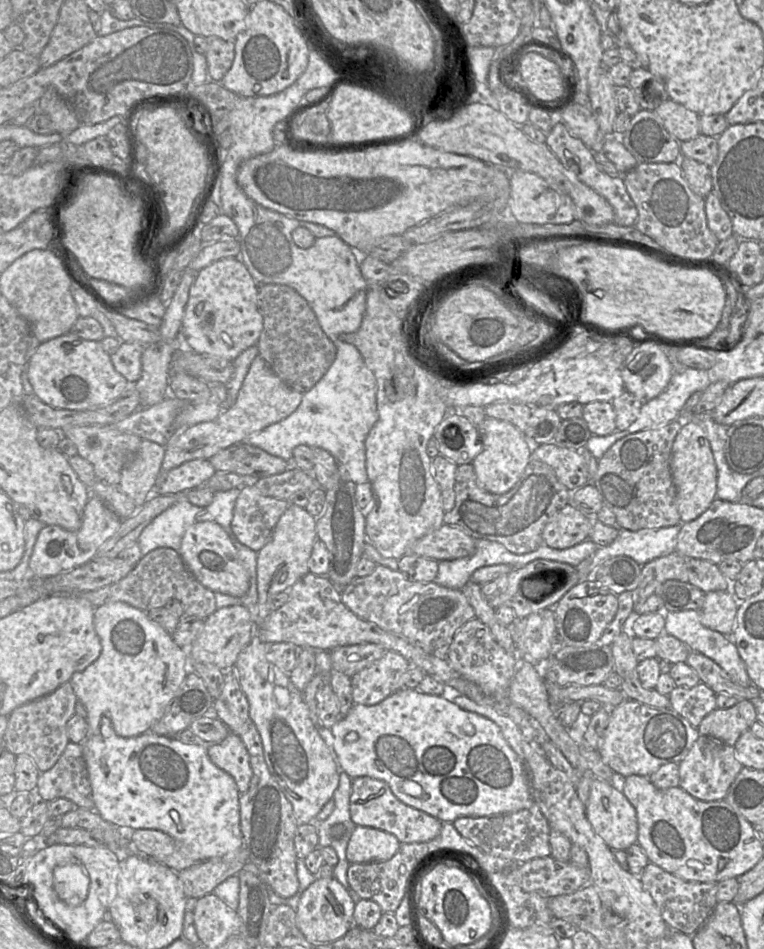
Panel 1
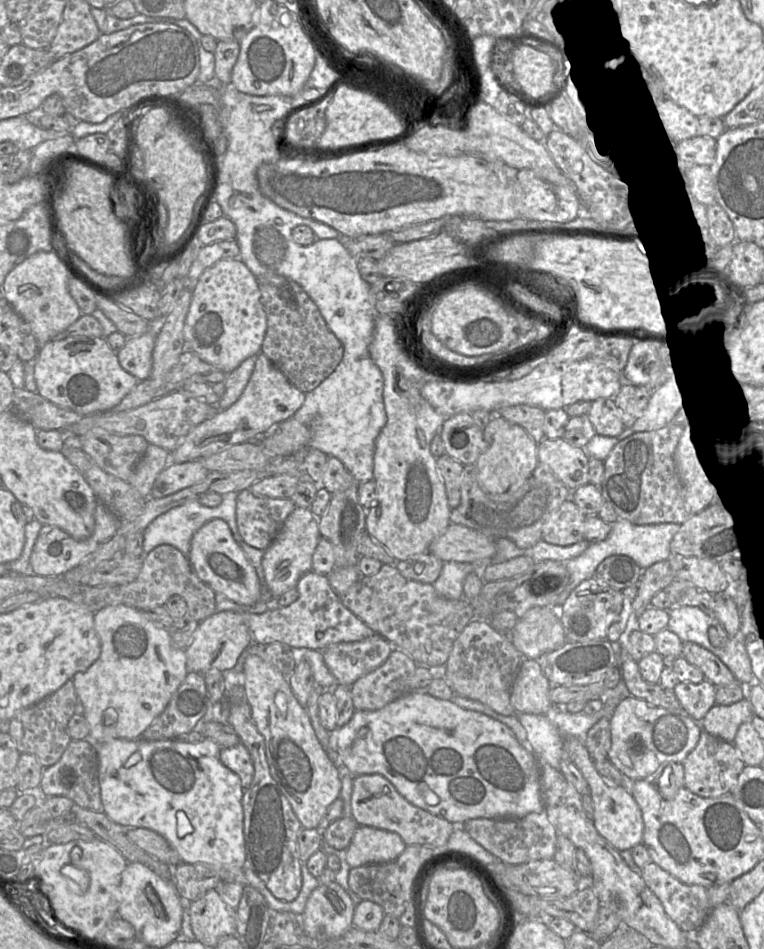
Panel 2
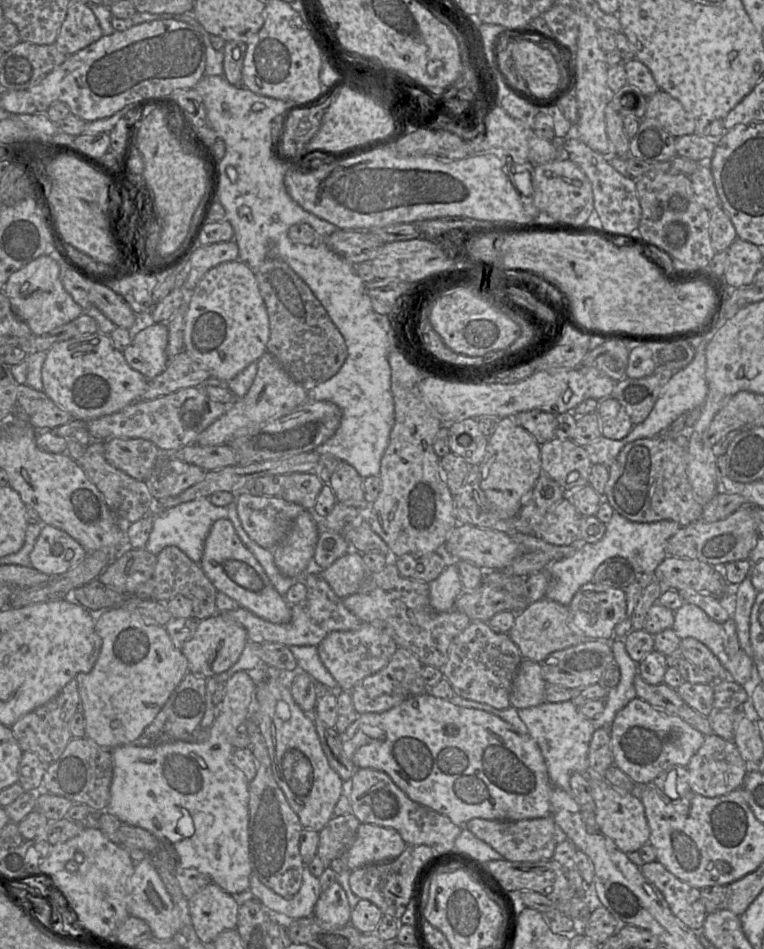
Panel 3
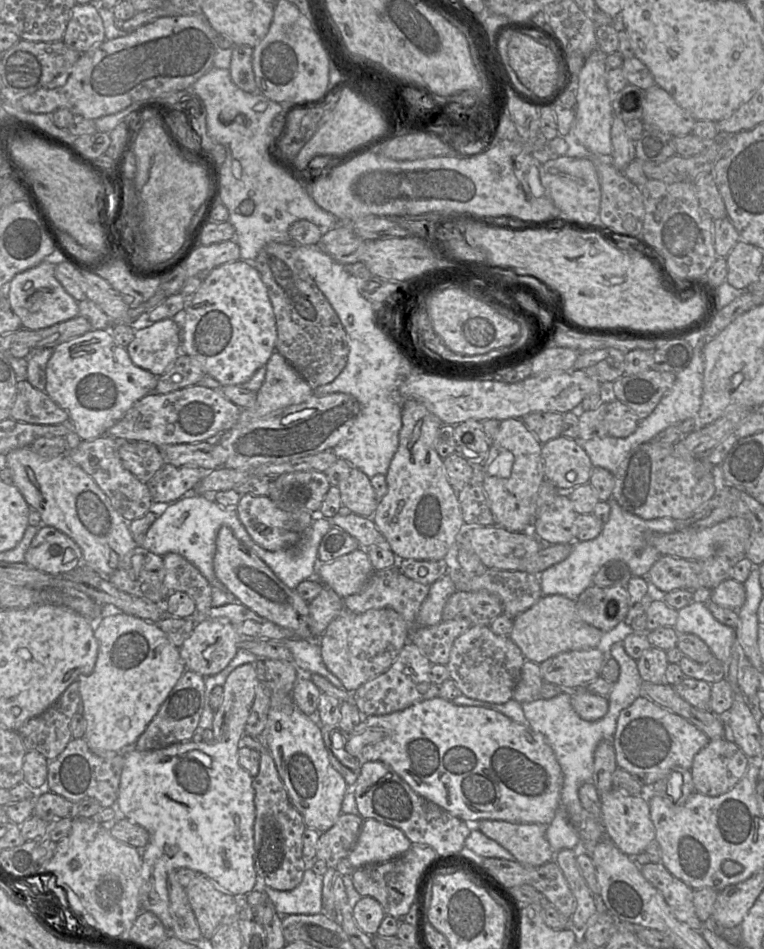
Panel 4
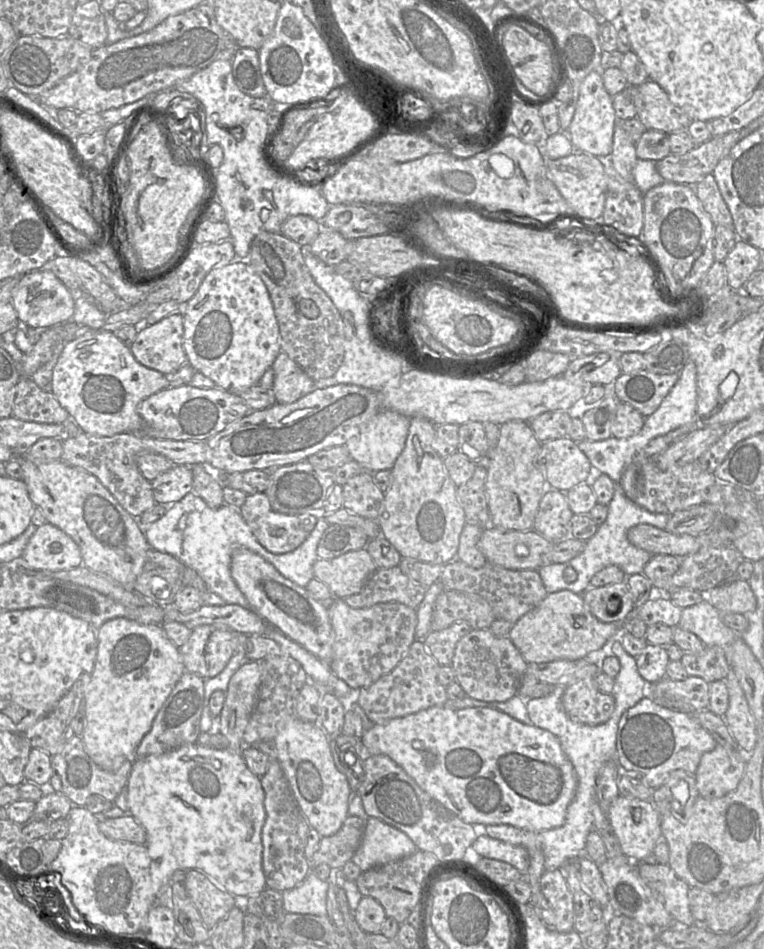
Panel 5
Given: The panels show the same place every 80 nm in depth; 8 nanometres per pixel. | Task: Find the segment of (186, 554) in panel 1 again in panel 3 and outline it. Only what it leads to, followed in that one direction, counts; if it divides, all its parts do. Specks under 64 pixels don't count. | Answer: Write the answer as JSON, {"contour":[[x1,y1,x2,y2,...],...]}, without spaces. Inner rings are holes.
{"contour":[[227,519,214,522,205,540,202,558,199,562,215,589,236,601,243,607,267,621,286,624,292,617,292,607,271,583,262,565,237,536]]}

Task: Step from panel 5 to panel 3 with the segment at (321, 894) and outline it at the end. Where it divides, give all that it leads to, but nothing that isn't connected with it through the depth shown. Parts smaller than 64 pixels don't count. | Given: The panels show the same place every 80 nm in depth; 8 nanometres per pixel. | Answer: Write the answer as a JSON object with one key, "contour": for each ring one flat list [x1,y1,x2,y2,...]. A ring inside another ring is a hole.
{"contour":[[304,865,302,885,291,898,284,898,266,887,255,875,250,876,249,891,274,916,294,920,313,915,315,904,322,892,319,879]]}

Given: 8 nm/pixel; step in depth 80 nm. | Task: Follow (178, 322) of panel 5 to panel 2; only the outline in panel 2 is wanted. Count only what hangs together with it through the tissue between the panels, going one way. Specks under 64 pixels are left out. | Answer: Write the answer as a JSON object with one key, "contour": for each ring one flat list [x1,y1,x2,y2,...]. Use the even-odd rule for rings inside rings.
{"contour":[[155,330,129,337,125,346,117,353,121,367,139,382,147,380,151,375,155,340]]}

